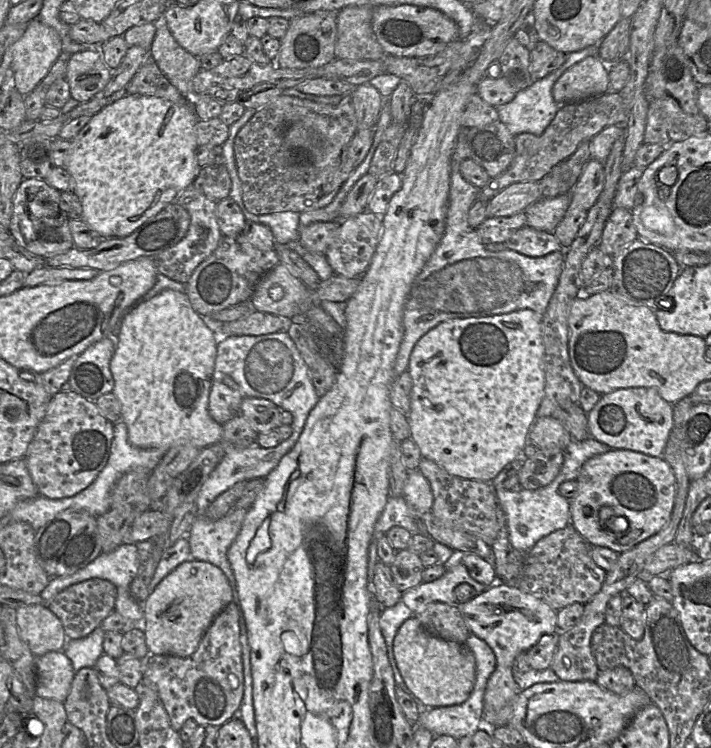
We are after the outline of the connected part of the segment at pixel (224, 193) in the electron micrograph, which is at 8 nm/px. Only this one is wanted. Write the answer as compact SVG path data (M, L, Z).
M223 162L200 167L192 185L216 202L230 196L231 179Z

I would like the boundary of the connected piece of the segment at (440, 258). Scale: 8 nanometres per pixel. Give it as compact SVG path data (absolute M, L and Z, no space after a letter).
M461 128L452 155L450 191L446 226L435 251L415 278L403 314L404 335L394 366L398 377L408 370L415 344L438 324L455 318L486 317L530 309L540 316L546 312L564 267L565 250L543 257L528 257L505 249L489 251L480 241L476 229L468 223L468 212L478 199L479 187L468 182L460 173L461 162L469 158L467 130Z

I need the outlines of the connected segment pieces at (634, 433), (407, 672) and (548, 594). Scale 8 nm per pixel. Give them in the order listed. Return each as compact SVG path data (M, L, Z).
M623 388L601 395L594 408L587 413L587 418L590 437L609 447L662 456L673 427L673 405L665 401L655 388Z
M413 615L399 628L393 654L407 691L424 708L452 706L465 702L474 687L476 662L465 644L442 639L427 631Z
M570 524L544 536L525 553L520 576L516 582L517 587L547 603L555 611L573 603L586 604L601 590L607 573L593 561L591 548L587 540Z

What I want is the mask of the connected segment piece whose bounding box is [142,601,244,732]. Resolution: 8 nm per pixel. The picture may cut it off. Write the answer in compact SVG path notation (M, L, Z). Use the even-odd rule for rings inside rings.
M232 601L228 604L214 619L210 627L207 629L203 638L201 639L197 650L189 657L177 657L177 656L160 656L149 654L148 658L145 660L144 665L144 676L142 679L142 684L146 687L150 687L155 690L168 714L171 727L179 732L182 728L183 724L187 720L193 720L198 724L198 726L203 725L211 725L215 726L218 729L228 720L234 718L238 715L238 712L241 707L242 699L243 699L243 691L244 691L244 676L243 676L243 661L242 661L242 647L240 642L240 625L239 625L239 612L237 605Z

